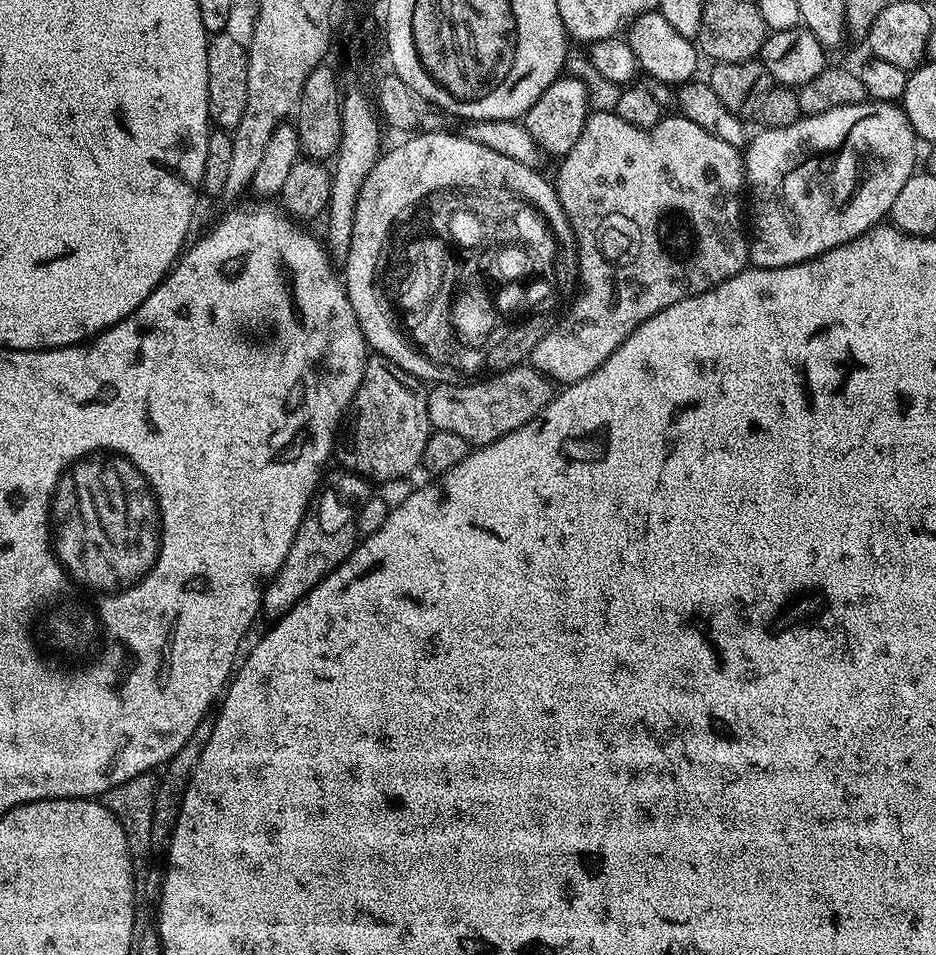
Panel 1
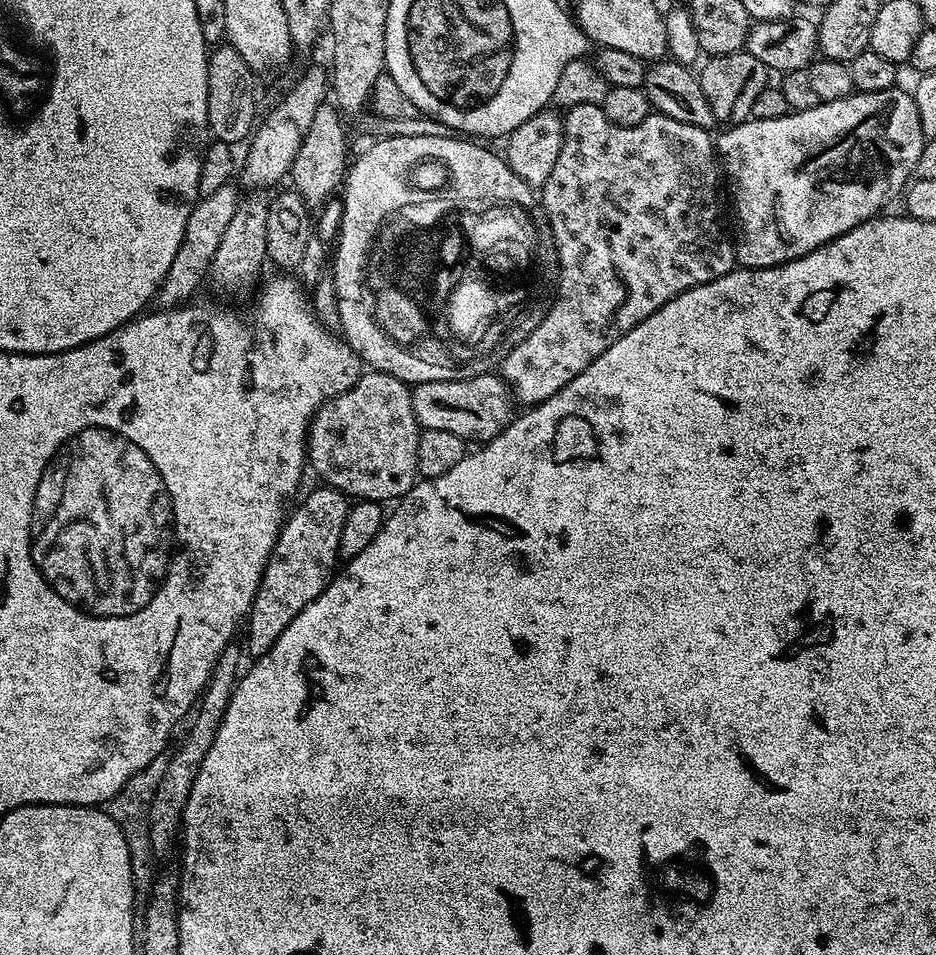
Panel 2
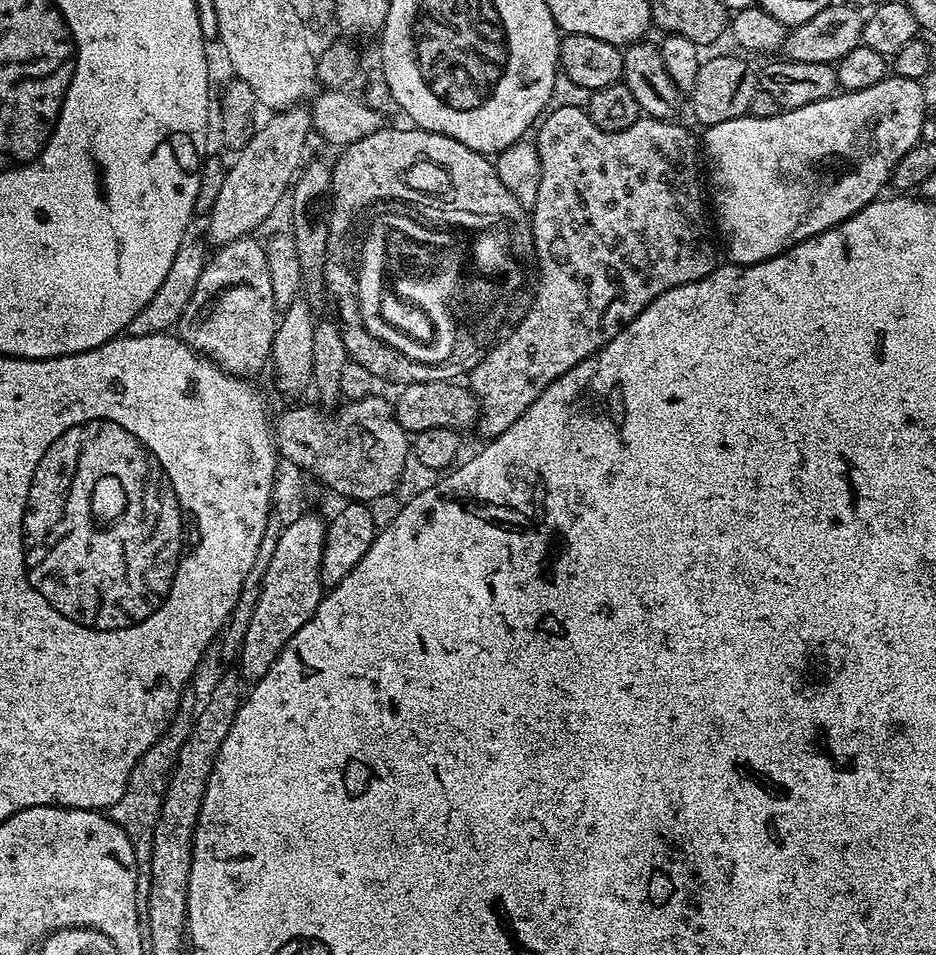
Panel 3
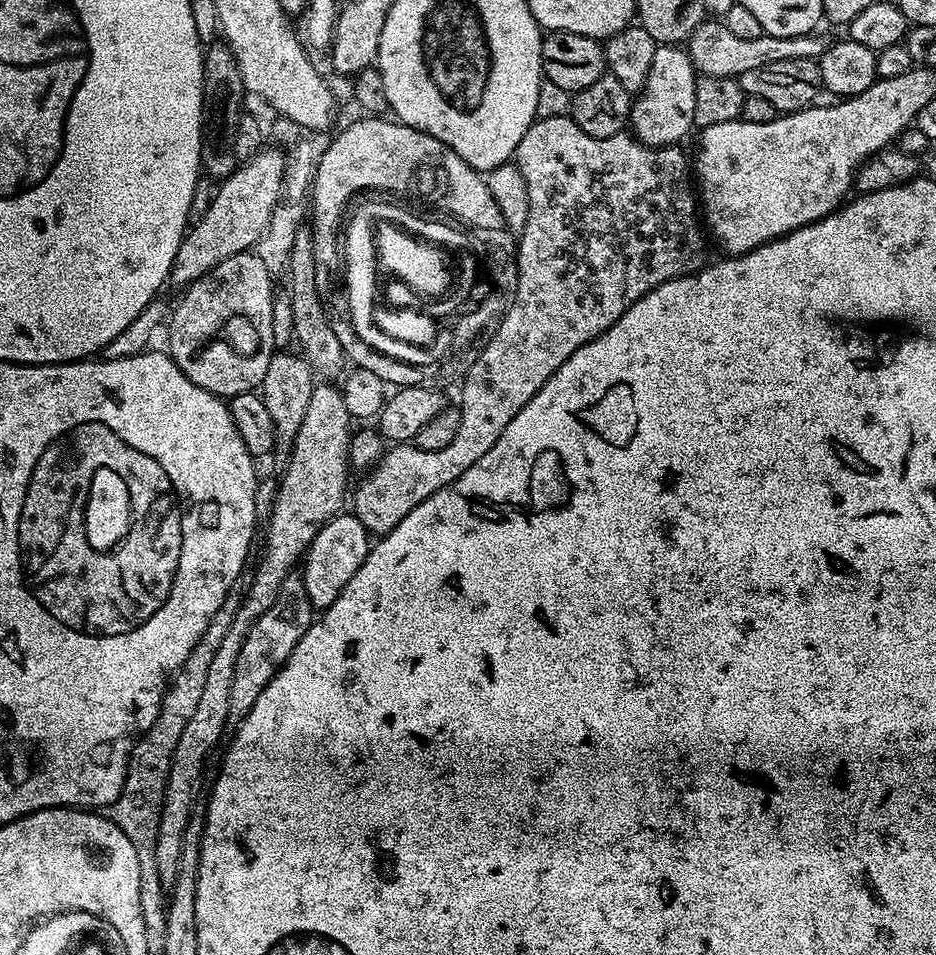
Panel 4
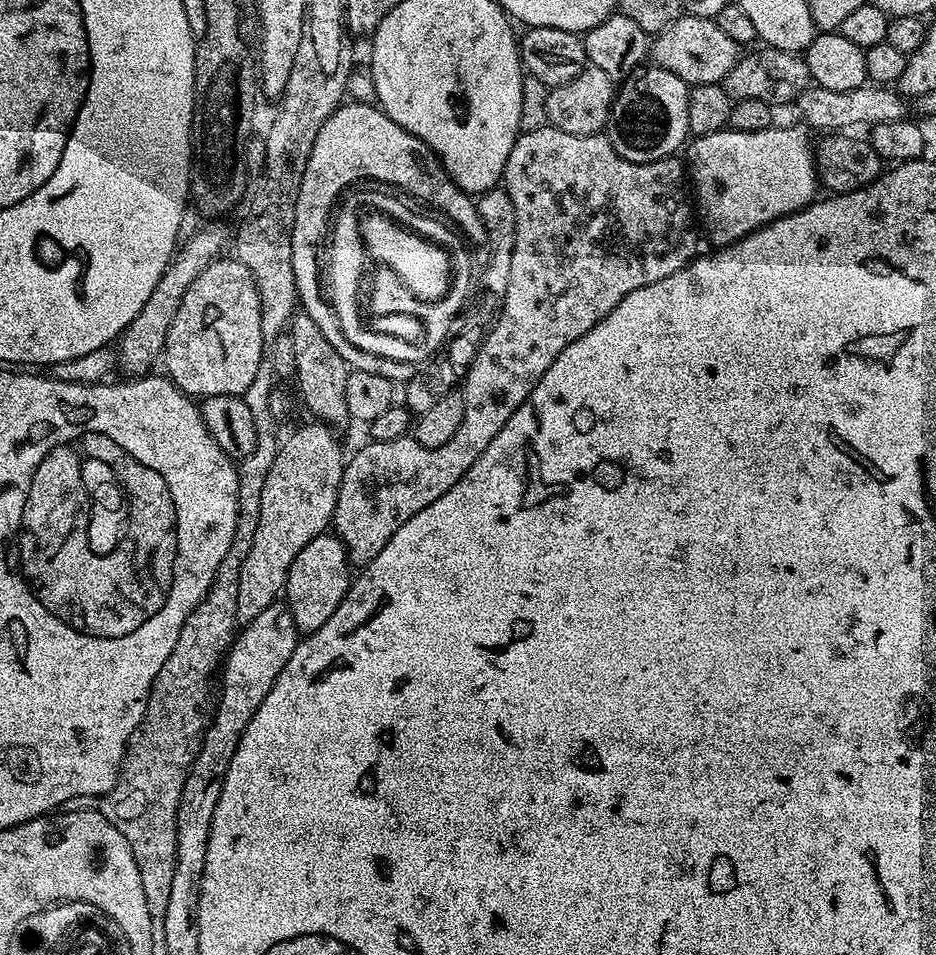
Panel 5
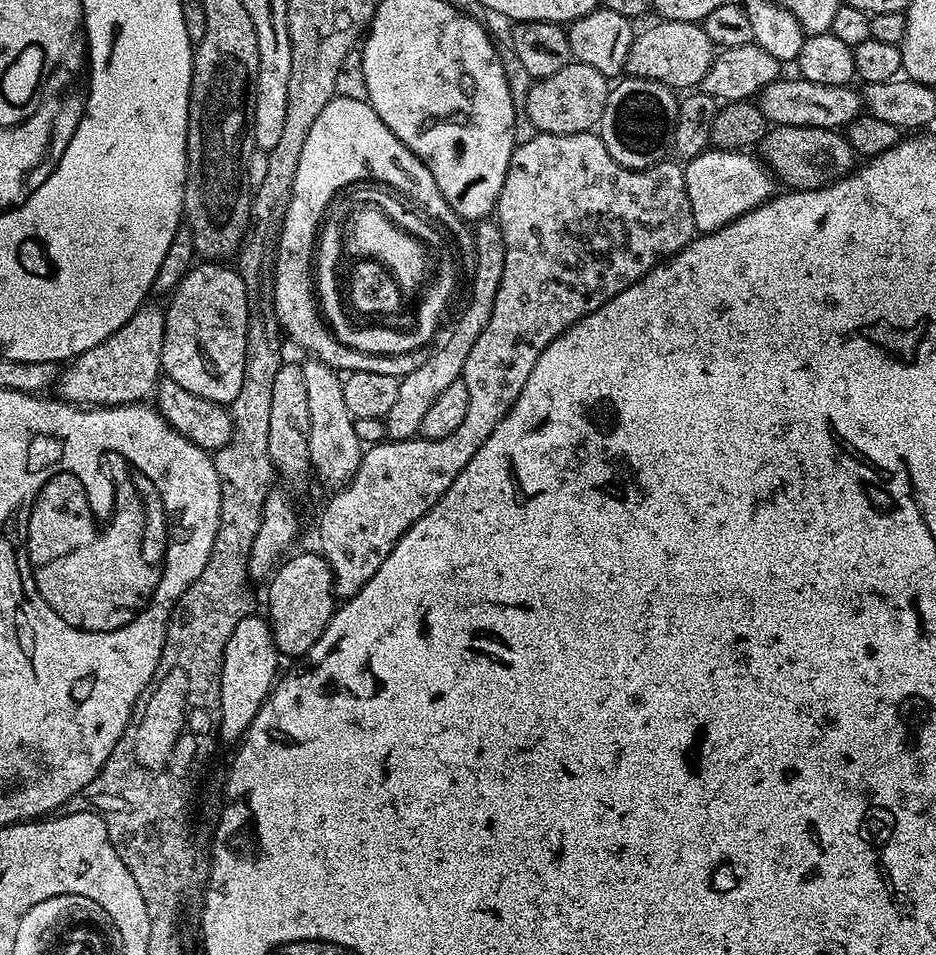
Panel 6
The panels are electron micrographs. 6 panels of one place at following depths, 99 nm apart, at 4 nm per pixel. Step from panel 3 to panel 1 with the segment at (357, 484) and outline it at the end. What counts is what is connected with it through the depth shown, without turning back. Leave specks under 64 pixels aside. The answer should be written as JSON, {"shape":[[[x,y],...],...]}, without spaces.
{"shape":[[[372,354],[369,357],[365,359],[361,369],[360,384],[354,390],[350,405],[352,432],[345,436],[338,458],[343,469],[381,484],[392,479],[409,477],[416,468],[419,469],[422,451],[426,448],[432,427],[429,422],[428,393],[425,385],[413,376],[406,375],[381,355]]]}

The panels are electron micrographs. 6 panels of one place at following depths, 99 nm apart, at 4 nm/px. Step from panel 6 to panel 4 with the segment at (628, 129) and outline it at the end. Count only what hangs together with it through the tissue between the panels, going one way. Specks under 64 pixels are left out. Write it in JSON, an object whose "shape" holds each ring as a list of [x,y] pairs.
{"shape":[[[661,44],[654,50],[650,74],[628,109],[631,135],[647,148],[671,148],[694,128],[694,90],[698,73],[683,47]]]}

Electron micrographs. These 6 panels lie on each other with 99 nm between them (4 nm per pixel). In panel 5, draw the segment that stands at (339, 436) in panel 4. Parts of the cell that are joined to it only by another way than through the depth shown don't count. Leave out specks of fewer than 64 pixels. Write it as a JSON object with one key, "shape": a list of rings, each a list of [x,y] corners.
{"shape":[[[311,422],[296,428],[288,437],[283,437],[277,447],[276,457],[266,474],[266,482],[262,482],[262,506],[258,506],[258,530],[254,530],[254,542],[242,562],[242,570],[238,574],[238,614],[237,625],[243,626],[254,622],[262,610],[281,599],[284,583],[288,577],[294,558],[314,538],[325,535],[329,531],[334,514],[334,506],[338,502],[338,490],[342,482],[342,474],[346,463],[346,452],[340,449],[331,427],[323,422]]]}

